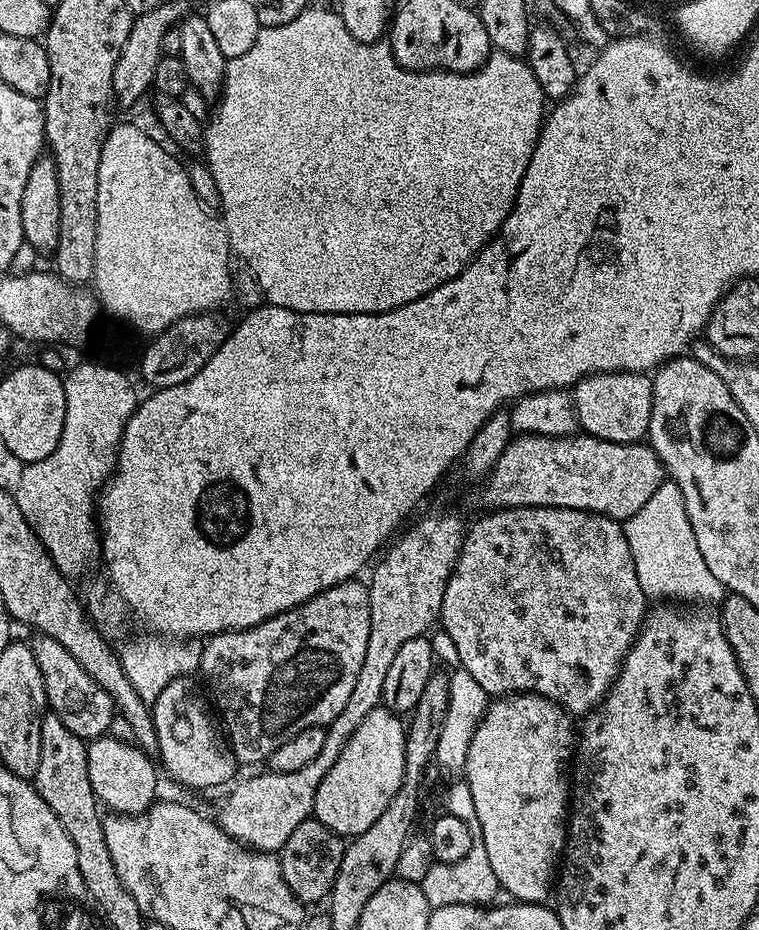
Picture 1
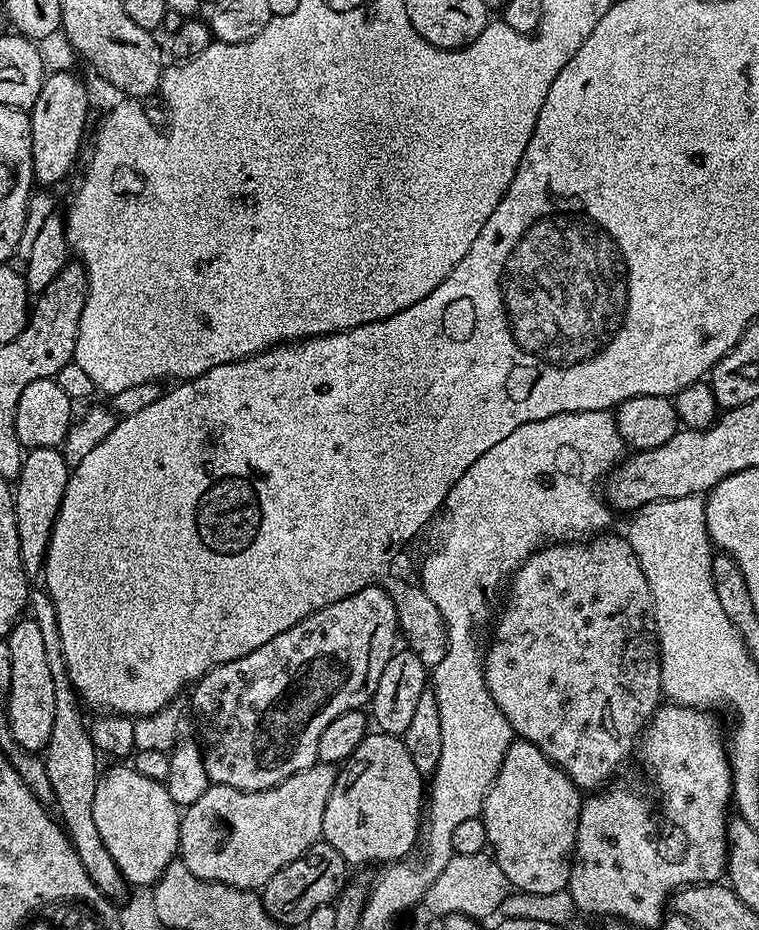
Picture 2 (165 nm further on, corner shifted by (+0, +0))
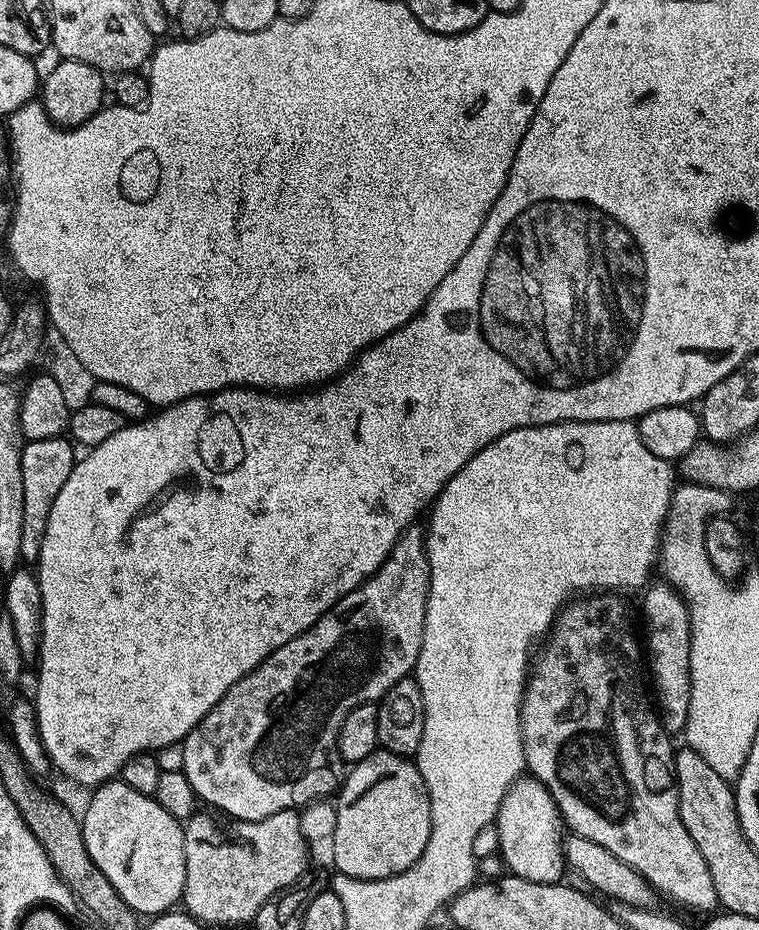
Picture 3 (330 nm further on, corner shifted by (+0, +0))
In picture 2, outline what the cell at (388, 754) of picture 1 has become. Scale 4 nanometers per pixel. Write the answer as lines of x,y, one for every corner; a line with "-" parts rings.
379,730
364,737
354,754
339,769
334,790
330,790
330,802
326,802
326,814
322,814
323,843
334,846
338,854
350,866
356,864
380,864
388,866
400,862
416,844
416,835
422,832
422,807
424,804
423,777
407,754
403,739
387,736

